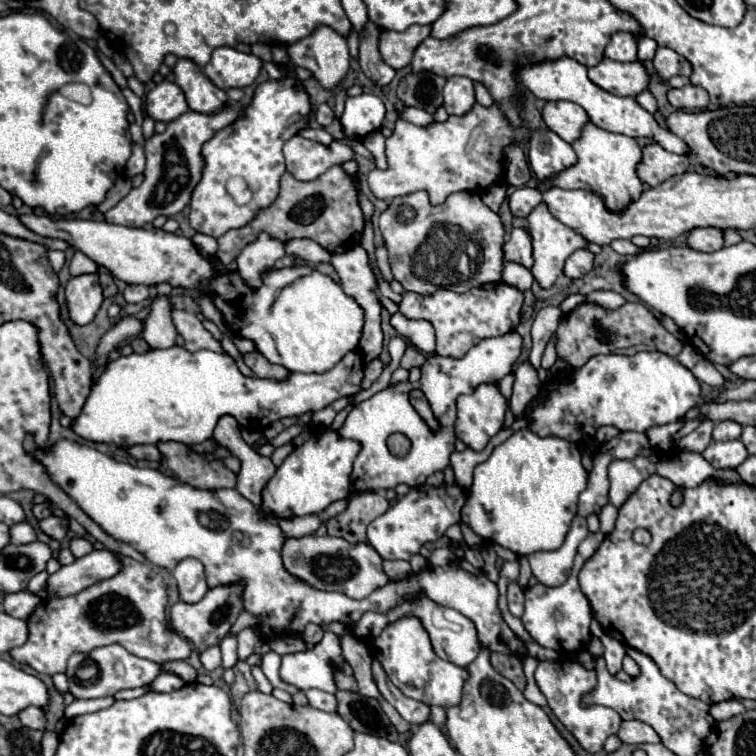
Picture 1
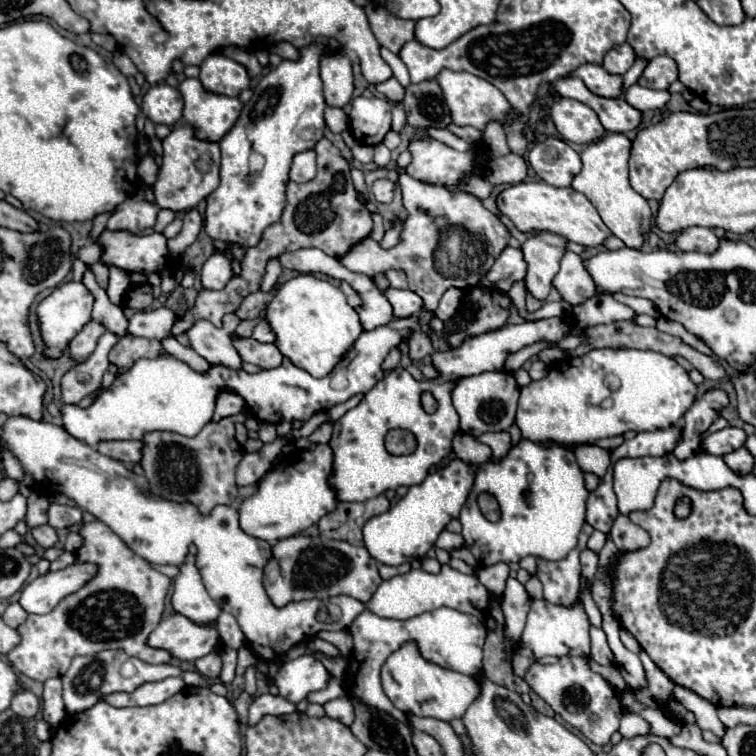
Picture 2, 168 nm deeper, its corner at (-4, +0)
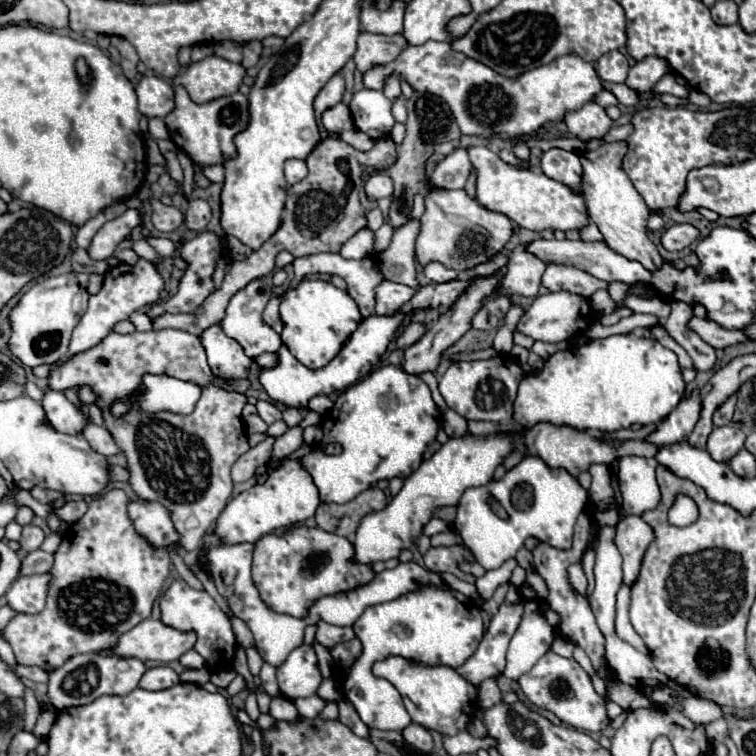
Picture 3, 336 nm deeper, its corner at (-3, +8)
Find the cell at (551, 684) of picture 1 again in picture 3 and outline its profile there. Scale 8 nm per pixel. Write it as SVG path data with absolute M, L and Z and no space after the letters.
M548 650L534 664L534 668L518 680L518 684L534 706L554 712L568 726L586 732L600 732L610 722L606 716L606 700L596 694L590 676L582 670L582 666L574 658L562 658L556 652Z

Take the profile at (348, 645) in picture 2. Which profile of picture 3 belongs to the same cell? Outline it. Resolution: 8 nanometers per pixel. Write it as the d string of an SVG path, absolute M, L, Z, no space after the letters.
M326 622L318 624L318 632L316 632L316 642L322 644L324 648L332 650L336 644L348 642L354 638L354 630L352 628L340 628L340 626L332 626Z

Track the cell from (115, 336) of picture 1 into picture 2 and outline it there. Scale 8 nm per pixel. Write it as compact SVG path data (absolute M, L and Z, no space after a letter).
M165 306L157 310L139 310L129 318L127 334L161 340L171 334L171 326L175 324L175 320L177 316Z

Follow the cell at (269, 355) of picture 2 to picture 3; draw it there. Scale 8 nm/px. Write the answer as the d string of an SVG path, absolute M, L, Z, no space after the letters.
M252 280L250 284L246 284L246 288L238 290L230 298L228 308L226 308L226 316L222 320L224 334L234 338L244 348L246 356L250 356L250 358L256 358L256 356L260 356L264 352L276 352L282 346L280 334L276 330L272 330L268 324L264 324L264 320L262 320L262 312L266 308L270 296L272 296L272 288L266 282Z

